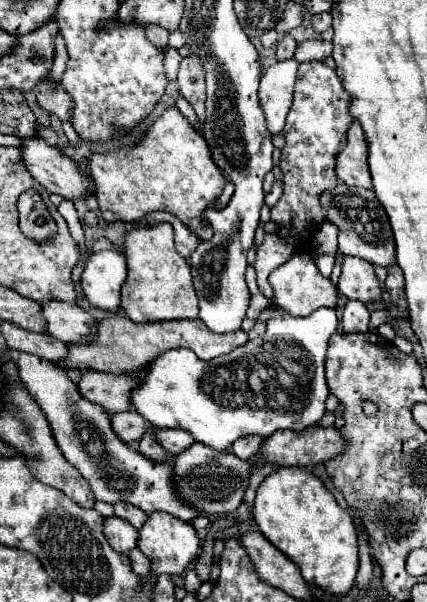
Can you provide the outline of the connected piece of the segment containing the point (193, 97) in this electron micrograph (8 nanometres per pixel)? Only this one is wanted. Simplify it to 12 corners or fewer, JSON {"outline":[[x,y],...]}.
{"outline":[[188,55],[178,69],[178,85],[204,121],[206,83],[200,57]]}

